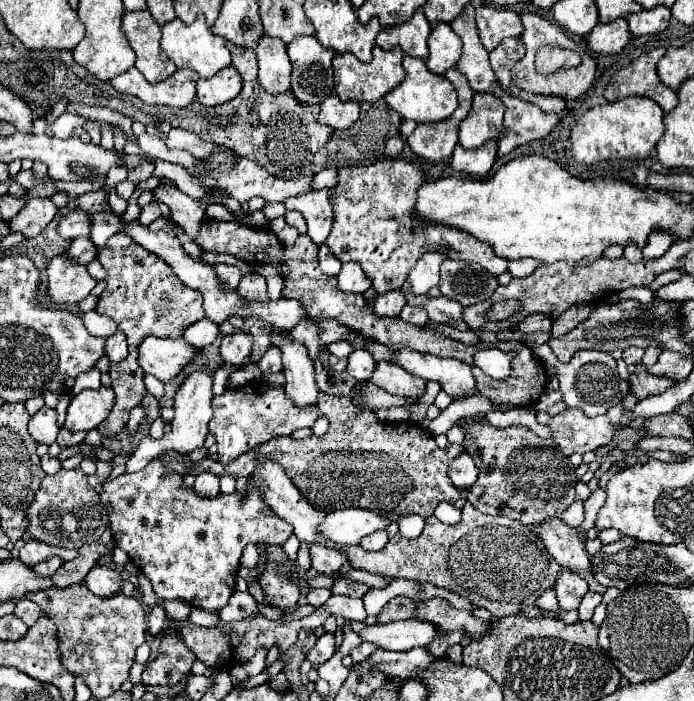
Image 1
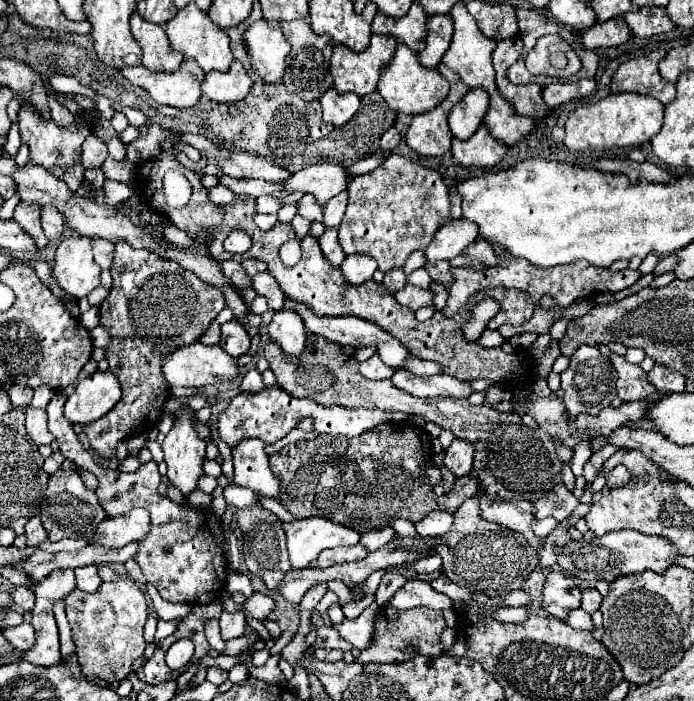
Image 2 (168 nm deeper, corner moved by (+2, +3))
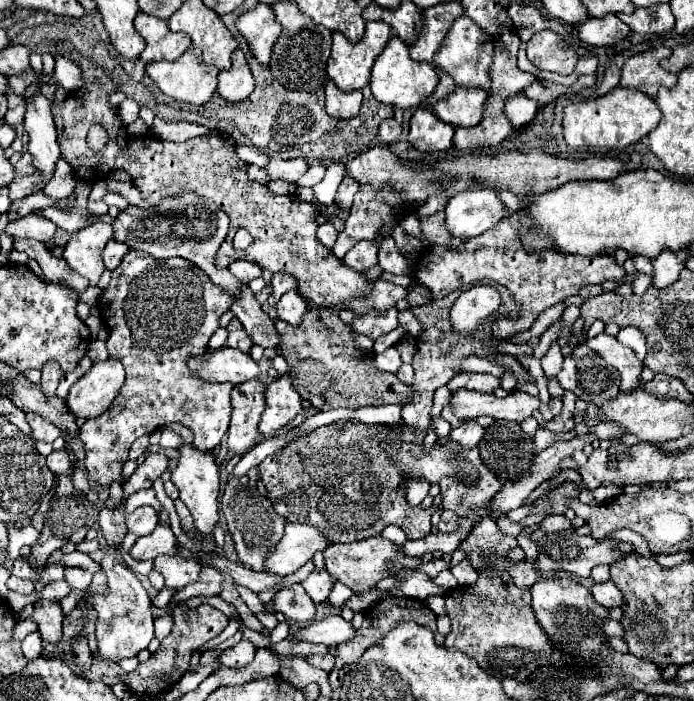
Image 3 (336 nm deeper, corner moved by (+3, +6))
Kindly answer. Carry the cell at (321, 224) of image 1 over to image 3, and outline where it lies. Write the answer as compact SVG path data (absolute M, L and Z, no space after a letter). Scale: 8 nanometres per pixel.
M344 177L344 181L338 187L338 193L336 193L336 201L340 201L342 209L350 209L352 207L352 199L354 199L358 189L360 189L360 183L356 183L356 179Z

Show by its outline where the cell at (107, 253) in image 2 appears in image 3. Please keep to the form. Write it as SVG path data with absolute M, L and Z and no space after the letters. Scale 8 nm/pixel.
M112 241L106 245L104 249L104 263L106 263L106 269L108 271L114 271L120 263L122 263L122 257L128 253L128 245L120 243L120 241Z

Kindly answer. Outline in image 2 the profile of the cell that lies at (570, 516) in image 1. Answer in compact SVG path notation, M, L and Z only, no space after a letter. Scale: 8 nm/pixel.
M553 516L543 518L543 520L537 520L537 522L533 522L533 532L535 532L539 538L547 538L547 534L549 534L551 530L555 530L557 524L559 524L559 522L557 522Z

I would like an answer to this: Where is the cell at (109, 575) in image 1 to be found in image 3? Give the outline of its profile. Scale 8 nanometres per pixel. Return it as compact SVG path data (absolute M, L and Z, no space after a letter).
M66 567L64 569L64 579L72 589L86 589L92 581L92 573L80 567Z

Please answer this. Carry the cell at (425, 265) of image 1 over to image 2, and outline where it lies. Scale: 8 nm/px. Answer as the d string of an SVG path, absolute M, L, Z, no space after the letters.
M459 218L457 222L445 224L441 230L437 230L433 242L425 250L425 264L435 264L439 260L451 260L459 256L475 238L477 238L477 226L465 218Z

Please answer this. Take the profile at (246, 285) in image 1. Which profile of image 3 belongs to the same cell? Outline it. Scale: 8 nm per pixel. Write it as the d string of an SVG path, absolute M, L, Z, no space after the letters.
M274 273L272 277L272 297L278 301L286 291L296 289L296 279L292 279L288 273Z

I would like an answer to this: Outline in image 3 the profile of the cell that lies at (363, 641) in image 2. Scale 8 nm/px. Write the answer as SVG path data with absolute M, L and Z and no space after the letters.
M328 615L322 621L314 621L306 627L302 627L300 631L294 633L292 641L308 641L308 643L324 643L328 647L332 645L340 645L344 641L350 641L354 637L356 629L352 627L352 623L344 621L340 615Z

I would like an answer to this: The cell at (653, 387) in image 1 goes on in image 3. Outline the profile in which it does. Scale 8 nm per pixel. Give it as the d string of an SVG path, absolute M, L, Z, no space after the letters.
M600 333L586 341L592 351L596 351L608 365L616 367L622 377L620 391L632 391L638 387L638 377L642 373L642 361L636 357L636 353L616 341L616 337L608 333Z

